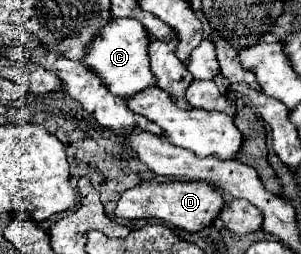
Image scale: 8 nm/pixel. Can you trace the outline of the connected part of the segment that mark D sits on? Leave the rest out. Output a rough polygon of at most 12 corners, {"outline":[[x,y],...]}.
{"outline":[[142,182],[114,216],[198,232],[224,206],[206,182]]}

